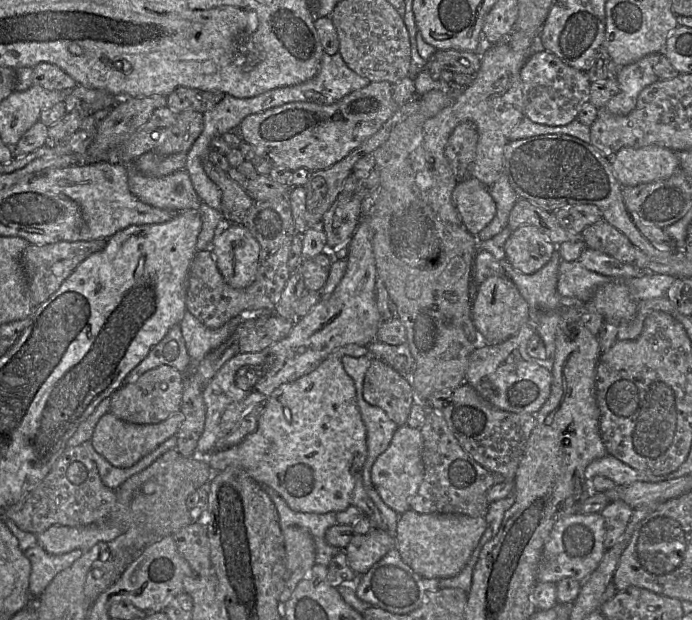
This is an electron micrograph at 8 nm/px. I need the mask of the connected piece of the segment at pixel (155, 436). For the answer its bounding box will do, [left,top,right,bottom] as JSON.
[90,411,184,468]

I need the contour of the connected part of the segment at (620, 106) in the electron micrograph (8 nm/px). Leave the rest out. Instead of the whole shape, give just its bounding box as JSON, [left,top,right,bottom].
[602,54,660,115]

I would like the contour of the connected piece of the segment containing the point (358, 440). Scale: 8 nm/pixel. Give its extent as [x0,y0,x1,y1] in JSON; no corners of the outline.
[205,345,368,514]

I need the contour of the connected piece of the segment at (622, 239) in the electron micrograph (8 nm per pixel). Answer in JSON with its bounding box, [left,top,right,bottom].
[581,220,632,254]

